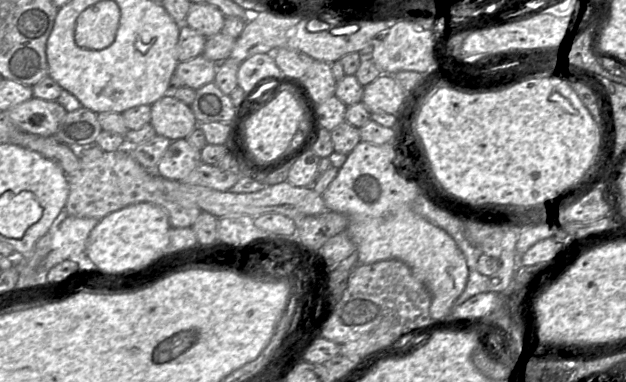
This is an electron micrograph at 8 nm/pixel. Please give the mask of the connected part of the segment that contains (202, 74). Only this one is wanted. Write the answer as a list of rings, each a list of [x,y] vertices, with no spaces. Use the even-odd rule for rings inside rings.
[[[198,55],[188,61],[179,62],[174,74],[183,82],[183,87],[190,87],[194,90],[213,82],[217,65],[203,55]]]

